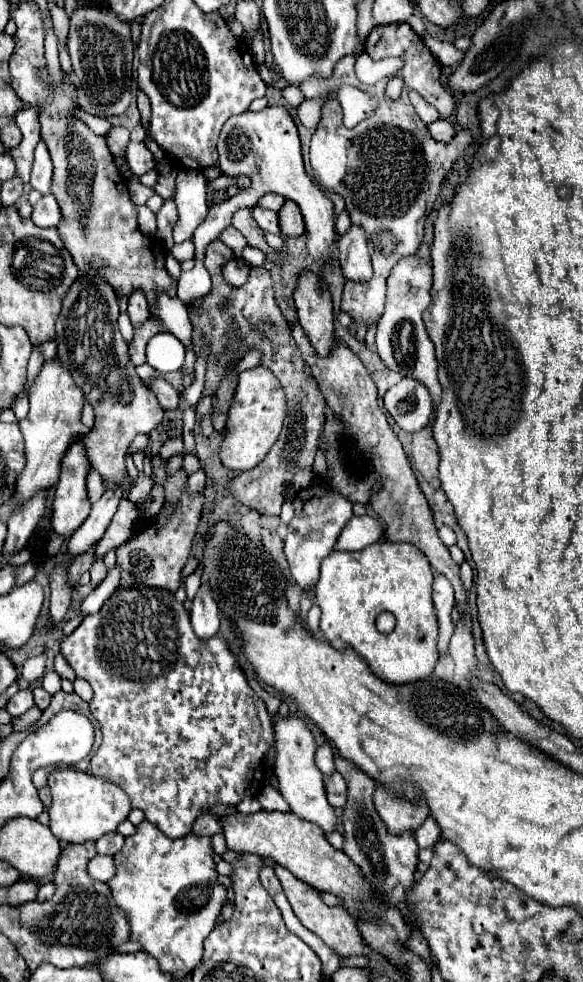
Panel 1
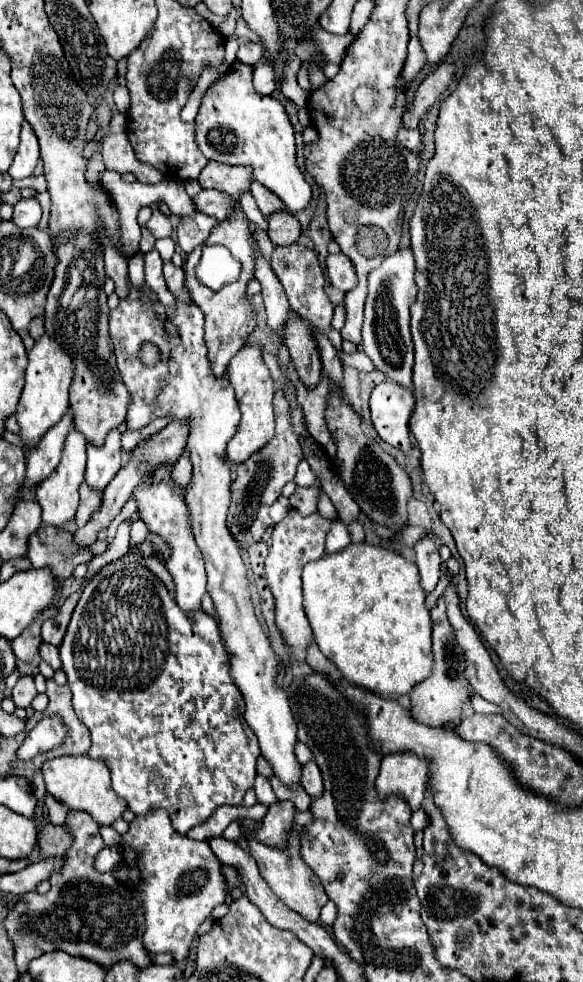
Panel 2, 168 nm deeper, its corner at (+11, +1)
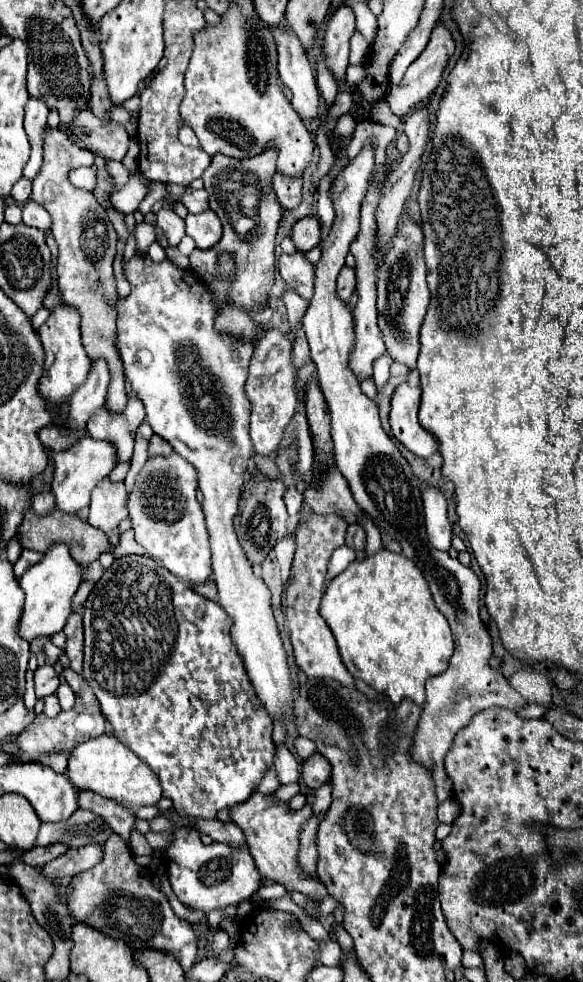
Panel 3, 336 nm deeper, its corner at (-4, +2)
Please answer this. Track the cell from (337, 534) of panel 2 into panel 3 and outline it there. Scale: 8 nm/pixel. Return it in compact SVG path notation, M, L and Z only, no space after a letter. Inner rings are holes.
M340 546L340 548L336 548L334 552L332 552L332 556L330 556L330 562L328 562L328 574L326 574L326 584L334 578L334 576L338 576L352 560L356 558L356 552L352 550L352 548L348 548L348 546Z

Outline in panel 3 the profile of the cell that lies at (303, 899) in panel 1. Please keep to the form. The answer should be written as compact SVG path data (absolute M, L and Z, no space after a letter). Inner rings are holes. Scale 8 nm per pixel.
M254 792L244 804L236 804L230 808L230 820L244 832L248 850L262 874L262 878L270 878L282 886L286 886L292 892L302 892L314 900L322 900L326 896L324 884L318 882L308 882L308 878L300 878L296 874L296 848L298 848L298 832L300 824L304 818L312 814L312 808L309 802L300 810L294 812L286 802L280 802L274 798L274 794L260 794Z

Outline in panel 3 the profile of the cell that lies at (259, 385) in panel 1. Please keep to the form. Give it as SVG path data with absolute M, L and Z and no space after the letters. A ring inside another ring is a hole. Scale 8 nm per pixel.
M268 328L254 348L250 362L250 378L246 382L246 394L252 402L250 416L250 438L254 452L272 454L278 450L284 430L296 412L296 390L294 390L294 366L292 366L292 340L278 328Z

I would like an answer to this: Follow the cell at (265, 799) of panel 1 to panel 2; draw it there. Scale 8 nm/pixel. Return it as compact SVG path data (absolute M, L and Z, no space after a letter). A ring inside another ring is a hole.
M257 775L257 779L255 779L255 787L253 787L253 789L255 789L255 795L257 795L257 803L273 805L273 803L277 801L277 797L275 797L271 785L269 785L269 779Z

